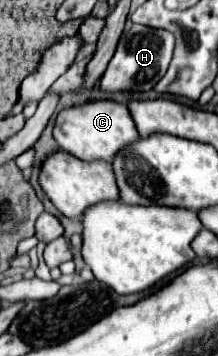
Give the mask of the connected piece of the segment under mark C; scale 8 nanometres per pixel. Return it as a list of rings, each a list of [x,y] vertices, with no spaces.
[[[90,101],[72,109],[60,111],[56,117],[54,139],[58,141],[60,149],[66,153],[82,159],[82,161],[114,161],[112,157],[122,151],[126,145],[140,141],[140,133],[134,125],[128,105],[114,103],[114,101]]]

